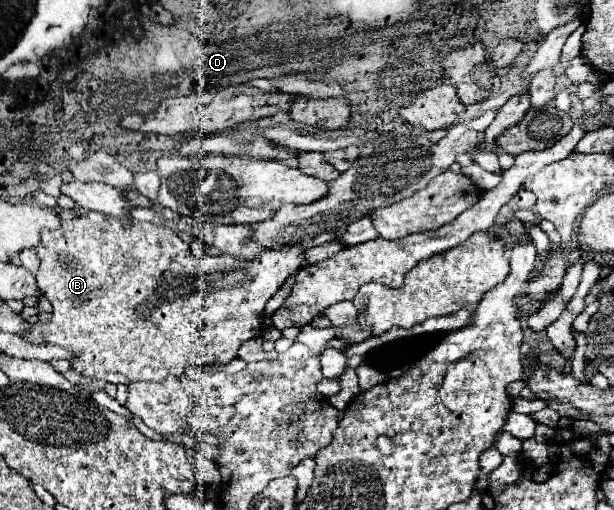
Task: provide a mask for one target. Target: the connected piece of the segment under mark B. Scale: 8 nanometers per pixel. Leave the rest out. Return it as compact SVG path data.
M82 218L82 222L78 224L66 224L66 254L46 254L46 266L40 266L36 272L36 284L40 288L40 292L44 292L48 296L48 300L52 302L52 318L50 322L36 322L30 326L30 330L26 330L24 334L20 334L28 344L56 344L60 348L66 348L74 354L74 358L70 360L72 368L88 378L100 378L104 382L112 382L112 384L130 384L136 380L156 380L162 382L168 374L180 376L184 374L186 366L206 366L206 364L228 364L230 360L234 360L238 356L238 348L252 340L258 338L264 330L262 324L262 316L264 316L264 306L266 302L280 290L280 286L286 282L286 278L294 276L304 264L306 264L306 256L304 256L304 248L284 248L284 250L268 250L262 252L260 258L254 260L240 260L240 258L232 258L228 254L220 254L220 256L206 256L206 258L194 258L190 254L190 248L184 240L180 240L180 236L158 224L158 230L154 232L154 228L148 230L146 228L136 228L136 232L132 232L130 226L122 226L120 218Z

